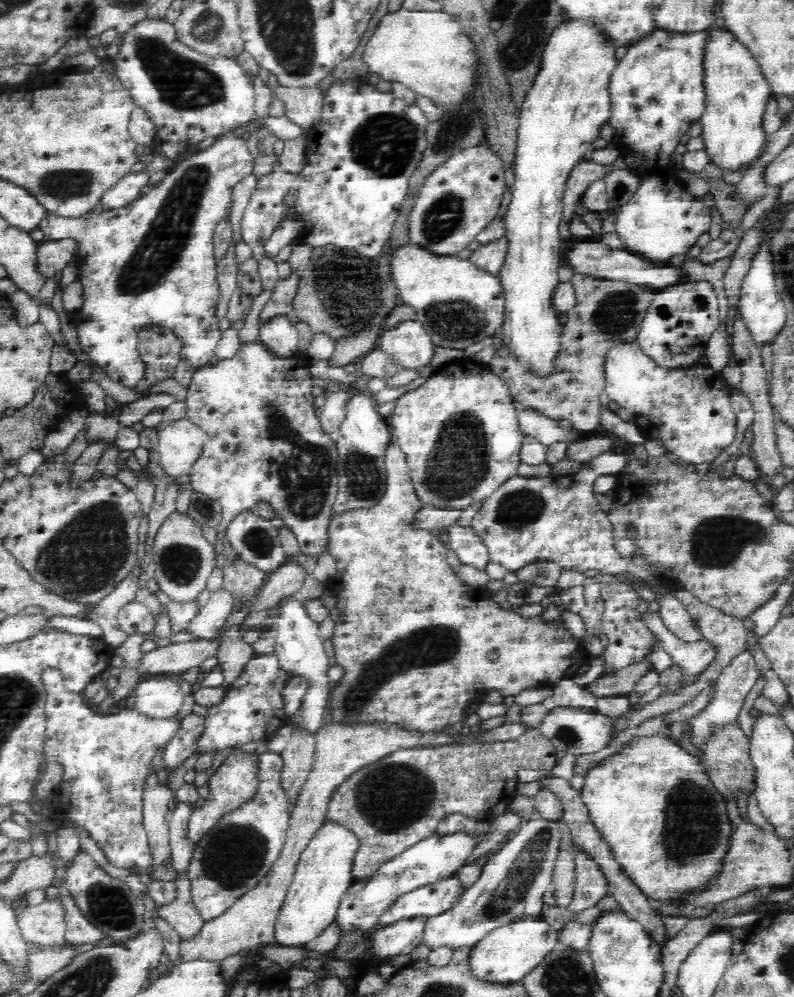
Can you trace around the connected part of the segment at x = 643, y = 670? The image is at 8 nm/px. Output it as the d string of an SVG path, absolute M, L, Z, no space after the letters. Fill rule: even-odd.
M650 660L640 662L616 669L610 674L605 674L586 684L584 687L590 689L598 697L626 695L636 688L636 682L652 671Z

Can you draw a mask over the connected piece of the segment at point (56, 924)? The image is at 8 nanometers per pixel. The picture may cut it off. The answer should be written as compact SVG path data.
M46 900L32 908L18 907L17 923L26 943L47 947L65 942L67 926L64 909L53 900Z

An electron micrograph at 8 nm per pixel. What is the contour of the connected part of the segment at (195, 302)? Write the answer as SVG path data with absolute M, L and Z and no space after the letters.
M236 129L216 136L207 149L194 150L153 189L128 206L105 210L102 214L88 212L82 218L62 218L49 213L48 218L38 226L45 240L72 237L78 241L76 257L81 263L79 281L83 287L83 306L71 314L78 325L78 345L114 382L134 389L143 377L145 365L136 337L136 332L142 326L164 326L177 332L183 341L182 360L194 370L208 365L220 346L223 332L215 315L220 290L212 237L215 226L227 217L233 188L254 172L254 157L247 147L247 141L242 134L236 133Z

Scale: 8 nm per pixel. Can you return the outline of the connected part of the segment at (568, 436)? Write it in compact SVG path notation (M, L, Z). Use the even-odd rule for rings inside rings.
M513 402L514 409L519 422L519 429L523 436L533 436L536 440L542 442L546 446L555 442L566 442L568 444L581 440L580 432L573 429L562 429L555 420L538 414L534 410L525 408L520 402Z

